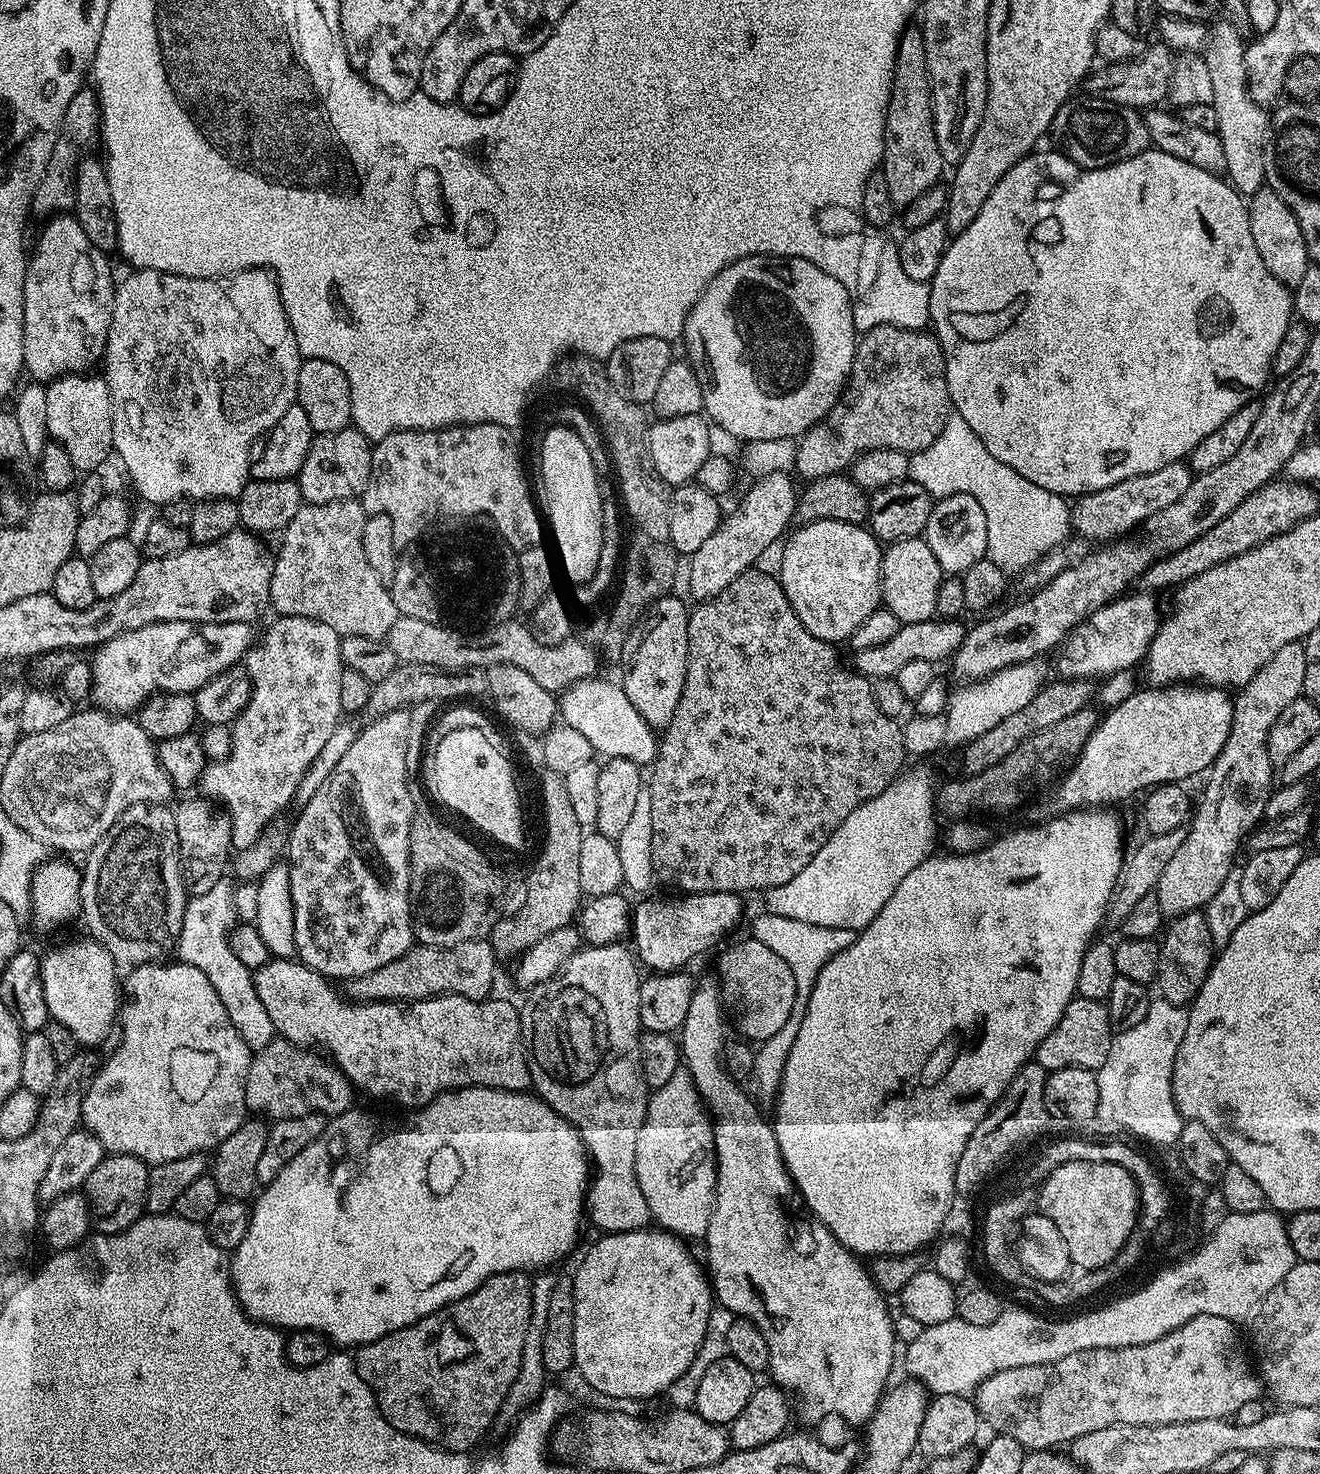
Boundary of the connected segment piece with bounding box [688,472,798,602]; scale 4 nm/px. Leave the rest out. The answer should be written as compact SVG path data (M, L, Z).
M778 472L755 481L754 488L747 492L733 516L727 515L718 530L706 538L705 544L692 552L688 558L688 588L693 601L703 602L716 597L734 579L749 571L765 550L789 531L788 526L796 516L798 499L798 488L791 479L791 475Z

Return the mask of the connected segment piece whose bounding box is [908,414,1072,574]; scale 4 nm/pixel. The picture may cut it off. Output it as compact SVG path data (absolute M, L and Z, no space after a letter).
M955 414L949 415L944 428L926 446L926 450L911 453L908 462L909 477L918 486L922 486L933 498L943 498L954 494L970 494L970 498L978 498L978 506L982 506L982 514L986 514L986 534L988 535L987 559L994 562L1003 572L1023 574L1032 565L1038 563L1047 552L1059 549L1060 543L1072 532L1072 513L1067 499L1058 494L1050 494L1050 490L1042 490L1042 486L1034 486L1018 470L1010 470L1006 462L998 462L986 446L982 446L982 438L970 430L966 421Z

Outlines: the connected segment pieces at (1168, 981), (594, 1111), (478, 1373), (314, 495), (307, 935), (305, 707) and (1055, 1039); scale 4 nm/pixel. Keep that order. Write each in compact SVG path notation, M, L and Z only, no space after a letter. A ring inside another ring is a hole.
M1203 911L1187 912L1175 917L1163 929L1159 945L1158 974L1154 981L1155 987L1160 987L1159 995L1171 1004L1191 1005L1192 999L1196 997L1202 986L1202 982L1206 982L1208 971L1212 969L1214 959L1210 926L1206 926Z
M617 942L614 944L599 944L599 945L589 945L581 948L579 951L575 953L564 964L563 968L561 968L551 979L547 980L544 983L537 984L531 992L527 995L529 996L528 1000L522 1007L519 1009L520 1014L520 1025L522 1026L522 1034L524 1035L524 1046L528 1053L528 1069L530 1070L530 1074L532 1075L532 1083L531 1087L534 1089L535 1095L539 1096L540 1099L545 1100L548 1105L556 1111L558 1115L562 1118L566 1118L566 1122L570 1122L576 1127L578 1130L578 1134L580 1135L580 1141L584 1144L585 1150L588 1152L588 1158L591 1164L591 1167L594 1171L590 1176L590 1183L588 1186L588 1195L586 1197L586 1216L590 1221L593 1220L594 1223L597 1224L601 1229L599 1230L601 1233L607 1234L609 1232L633 1232L634 1230L638 1230L639 1228L649 1227L653 1223L654 1214L650 1210L650 1206L646 1202L646 1198L642 1194L642 1186L639 1185L638 1180L638 1170L636 1169L636 1159L638 1158L638 1140L639 1135L642 1134L642 1126L646 1122L646 1110L648 1109L648 1098L650 1095L650 1089L648 1087L648 1083L646 1082L646 1078L644 1077L644 1067L642 1066L642 1054L640 1053L640 1038L642 1035L642 1029L640 1026L640 983L642 981L641 974L638 974L638 970L640 971L639 965L637 964L635 955L628 949L628 951L624 948L624 944Z
M503 1272L497 1276L491 1276L489 1280L482 1282L482 1286L478 1286L470 1295L463 1296L461 1300L455 1300L452 1304L447 1304L434 1314L430 1314L402 1330L394 1330L374 1342L361 1344L354 1352L356 1369L360 1377L366 1382L366 1386L370 1386L370 1390L380 1407L380 1412L397 1430L404 1432L407 1436L417 1436L420 1440L427 1440L429 1444L434 1444L438 1448L468 1454L473 1451L471 1448L487 1434L488 1427L495 1420L498 1420L504 1399L508 1396L510 1388L514 1386L514 1380L518 1378L522 1366L522 1346L526 1346L526 1334L530 1326L531 1313L532 1276L528 1272Z
M354 426L344 428L340 432L325 432L317 435L310 446L310 454L306 454L306 462L302 462L302 470L298 477L300 492L310 504L325 504L335 500L351 500L359 497L372 473L373 445Z
M396 709L392 713L382 714L381 717L365 723L365 728L361 727L356 733L354 746L350 746L350 750L346 750L346 754L343 755L342 762L338 762L338 766L334 766L334 770L330 770L330 778L326 778L326 782L322 782L322 786L318 786L318 790L315 792L314 798L303 801L301 808L304 809L297 814L296 821L292 824L292 833L289 831L286 836L286 863L288 865L288 873L290 874L290 898L292 899L292 905L294 906L294 946L296 947L296 956L301 964L305 964L305 966L312 968L318 974L327 976L336 982L347 982L349 980L356 980L359 976L374 974L374 970L382 970L382 966L390 966L390 962L394 962L398 958L402 958L402 954L406 954L412 949L412 947L414 947L414 937L412 934L412 903L410 902L410 866L414 863L414 860L408 849L410 826L412 825L414 809L410 806L410 798L407 792L404 791L403 784L403 774L408 770L408 735L412 732L412 724L408 721L407 715L409 715L409 713L405 711L405 709Z
M281 616L275 617L276 621L265 630L259 633L258 639L249 648L242 661L243 671L248 673L248 680L252 684L252 692L248 695L246 706L237 714L236 719L230 725L230 747L228 755L219 762L212 762L205 767L203 774L200 775L198 785L199 791L207 799L222 806L223 811L227 813L232 820L232 848L239 850L248 848L259 838L269 827L268 824L275 816L280 816L288 808L288 803L296 800L296 792L300 789L302 778L306 774L306 770L310 770L310 766L314 762L314 758L318 758L318 754L322 750L323 744L328 741L330 734L334 734L337 724L341 723L342 713L340 711L340 703L338 702L338 678L342 678L342 665L340 663L340 633L330 630L330 626L326 626L317 620L310 618L302 618L301 616Z
M1076 996L1066 1006L1062 1018L1058 1018L1058 1026L1054 1026L1054 1030L1050 1030L1036 1047L1035 1063L1041 1064L1047 1073L1067 1068L1098 1070L1102 1062L1106 1062L1106 1054L1110 1054L1113 1035L1107 1003Z

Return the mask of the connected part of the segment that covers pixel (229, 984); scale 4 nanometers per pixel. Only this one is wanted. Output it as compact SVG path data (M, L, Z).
M227 879L219 880L212 889L197 891L189 899L182 914L182 930L176 939L174 956L179 963L194 966L194 970L202 970L202 974L206 974L206 978L210 978L210 986L214 986L218 998L222 998L222 1006L226 1006L226 1012L230 1014L235 1029L242 1035L248 1048L257 1052L264 1049L271 1040L275 1039L276 1035L273 1030L273 1022L266 1010L263 1009L262 998L258 998L258 990L252 981L254 972L244 966L241 959L231 950L230 935L238 924L238 918L236 918L236 892L228 883Z

